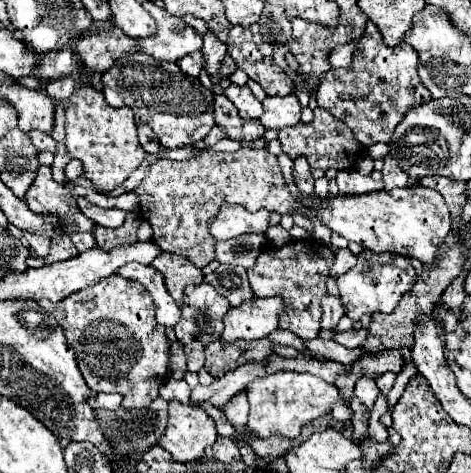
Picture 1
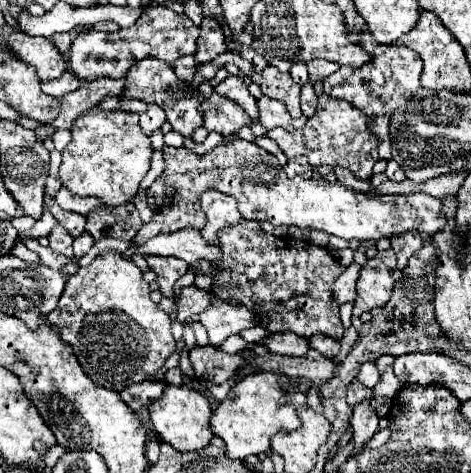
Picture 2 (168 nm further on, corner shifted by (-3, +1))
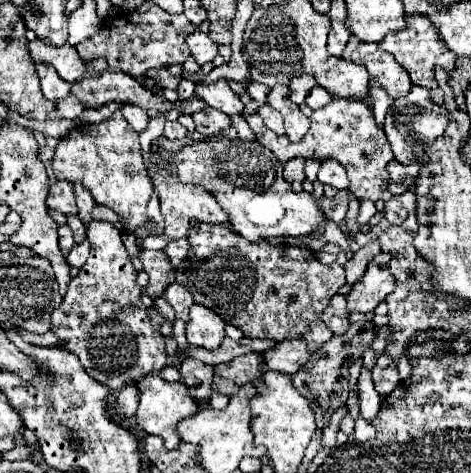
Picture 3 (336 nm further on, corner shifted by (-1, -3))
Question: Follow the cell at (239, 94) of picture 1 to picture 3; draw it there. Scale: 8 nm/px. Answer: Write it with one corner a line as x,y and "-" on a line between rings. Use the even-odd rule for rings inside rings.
218,79
206,87
196,83
196,91
198,95
214,109
226,113
226,115
242,115
244,111
244,103
240,101
240,97
230,89
226,79

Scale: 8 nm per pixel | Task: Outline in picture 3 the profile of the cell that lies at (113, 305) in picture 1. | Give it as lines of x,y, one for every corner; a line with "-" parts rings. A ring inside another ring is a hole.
92,221
88,225
88,241
92,245
90,257
84,267
80,267
78,275
72,277
68,291
60,303
60,307
50,317
50,331
60,339
60,347
78,355
86,373
100,381
100,385
120,391
138,379
162,371
168,365
166,349
164,349
164,335
152,327
148,309
142,303
142,289
136,283
136,269
122,245
122,233
106,221

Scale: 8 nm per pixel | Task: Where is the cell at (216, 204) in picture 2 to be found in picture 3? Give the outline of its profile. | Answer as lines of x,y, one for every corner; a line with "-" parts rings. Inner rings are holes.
160,137
156,141
156,145
160,147
156,155
152,155
152,161
148,165
148,173
150,179
154,183
154,189
160,197
160,205
162,205
162,215
164,215
164,234
161,238
145,238
143,239
143,250
163,250
170,241
176,241
188,235
188,219
196,217
202,223
208,225
218,225
218,223
226,223
228,221
228,213
224,213
218,205
218,201
212,197
212,193
204,191
200,185
184,185
178,181
176,177
176,165
172,161
172,155
182,149
184,145
188,145
190,139
180,139
180,141
170,141
166,137

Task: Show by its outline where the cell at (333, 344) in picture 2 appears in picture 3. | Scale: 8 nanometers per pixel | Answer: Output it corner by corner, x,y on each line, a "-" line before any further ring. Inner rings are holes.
280,341
274,349
264,353
262,369
294,375
300,367
306,365
306,361
310,361
310,355
312,353
304,345
304,341

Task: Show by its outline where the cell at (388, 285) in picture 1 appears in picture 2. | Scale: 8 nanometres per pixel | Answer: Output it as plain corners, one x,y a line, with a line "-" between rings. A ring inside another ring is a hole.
392,249
380,251
376,257
368,259
356,285
354,317
360,317
364,311
374,307
384,307
392,295
394,283
400,281
400,277
402,271
396,265
396,255

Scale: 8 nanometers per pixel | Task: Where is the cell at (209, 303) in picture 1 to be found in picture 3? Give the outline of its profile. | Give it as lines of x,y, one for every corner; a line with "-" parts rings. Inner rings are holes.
172,283
166,291
164,291
164,299
174,307
176,317
182,321
188,321
188,309
194,303
192,293
188,293
188,289
184,289
184,285
180,283

